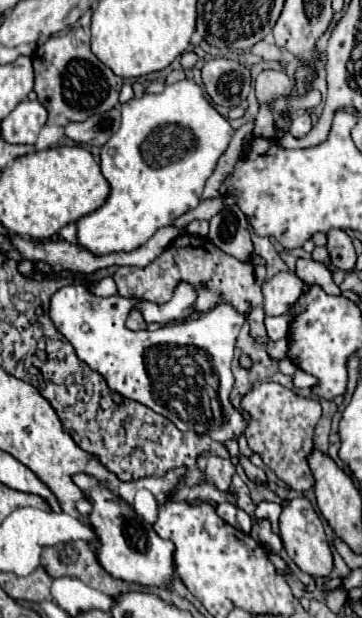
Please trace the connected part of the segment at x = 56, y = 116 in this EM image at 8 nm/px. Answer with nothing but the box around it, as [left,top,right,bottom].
[32,28,122,126]

